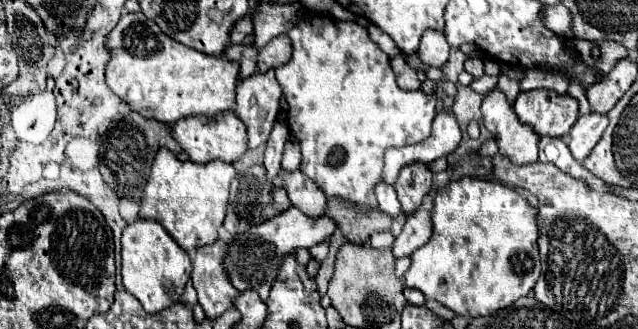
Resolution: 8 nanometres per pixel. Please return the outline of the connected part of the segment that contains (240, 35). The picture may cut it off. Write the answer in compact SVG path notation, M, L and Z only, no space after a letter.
M250 17L240 19L230 33L230 41L238 43L238 45L252 45L254 43L254 25Z

